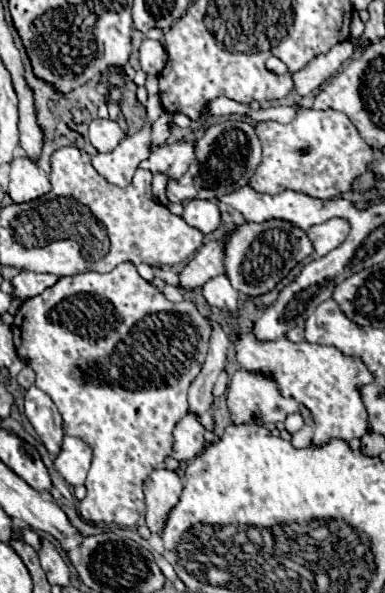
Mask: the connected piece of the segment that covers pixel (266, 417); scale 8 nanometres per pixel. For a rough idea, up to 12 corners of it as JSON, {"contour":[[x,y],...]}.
{"contour":[[237,370],[227,386],[235,424],[283,422],[301,404],[271,374]]}

